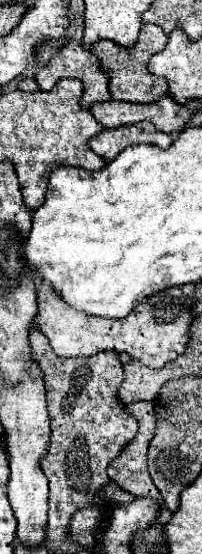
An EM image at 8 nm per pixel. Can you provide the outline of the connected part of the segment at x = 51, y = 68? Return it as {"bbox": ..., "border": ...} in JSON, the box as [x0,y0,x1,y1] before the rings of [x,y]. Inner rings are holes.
{"bbox":[34,40,110,108],"border":[[[68,40],[68,44],[62,46],[34,78],[40,90],[50,90],[60,78],[80,80],[84,84],[84,96],[80,98],[82,108],[90,108],[94,102],[110,100],[108,74],[104,74],[96,56],[88,48],[82,48],[76,40]]]}

